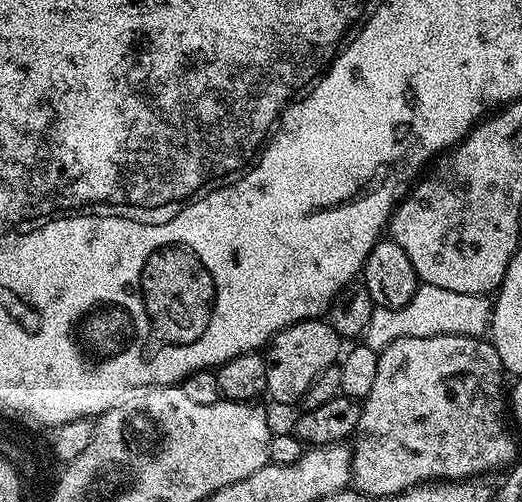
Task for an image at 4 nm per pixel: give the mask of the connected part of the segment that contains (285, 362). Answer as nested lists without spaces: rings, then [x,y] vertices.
[[[316,319],[314,321],[295,321],[289,327],[285,327],[277,336],[271,338],[265,349],[267,358],[267,391],[266,396],[272,397],[279,405],[296,405],[302,402],[305,391],[309,391],[309,383],[325,371],[325,367],[336,364],[341,357],[341,339],[337,331],[333,331],[330,320]]]

